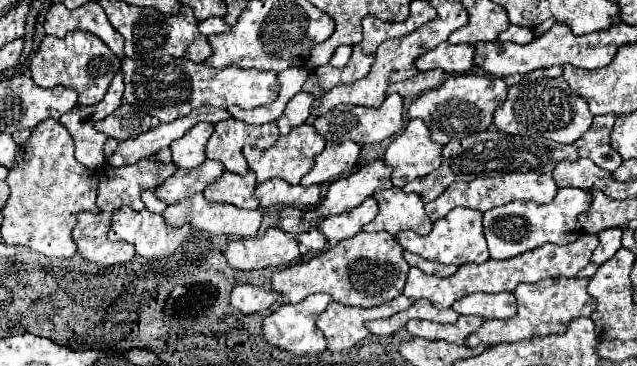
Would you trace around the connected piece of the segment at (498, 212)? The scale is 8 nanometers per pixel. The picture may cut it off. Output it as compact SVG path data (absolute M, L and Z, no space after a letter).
M577 187L559 189L557 197L549 205L537 205L533 201L513 201L491 209L483 215L485 239L489 243L489 251L493 259L509 259L521 255L525 251L533 251L545 243L567 245L581 235L581 225L577 217L591 207L591 193Z

